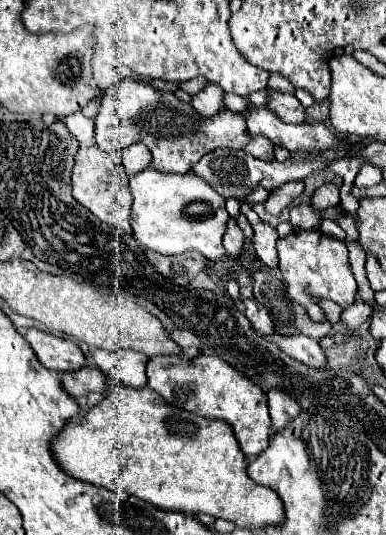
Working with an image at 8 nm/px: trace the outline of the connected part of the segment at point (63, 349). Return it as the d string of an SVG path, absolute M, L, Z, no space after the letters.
M28 328L26 340L36 352L42 366L50 370L72 372L72 370L80 370L82 366L86 366L86 356L72 340L52 336L36 328Z

